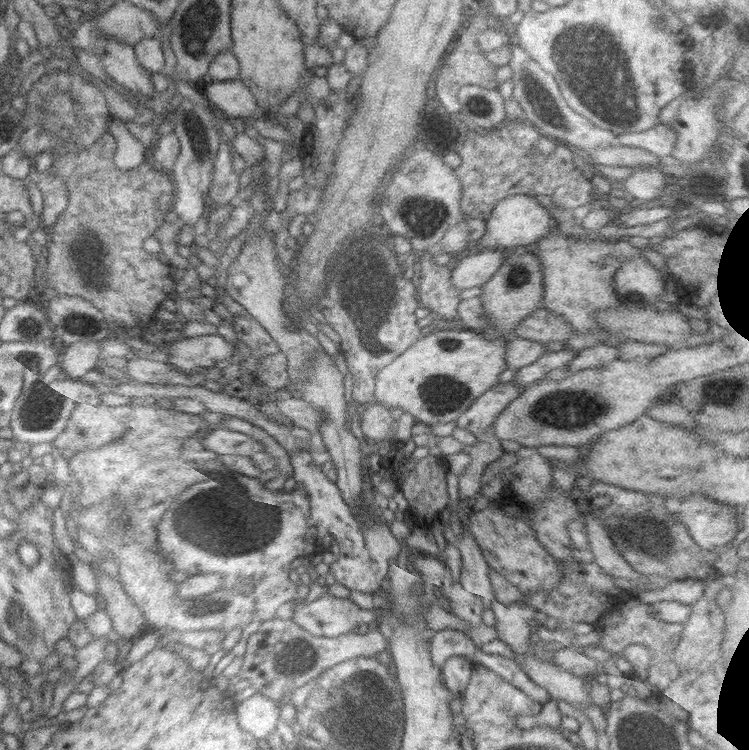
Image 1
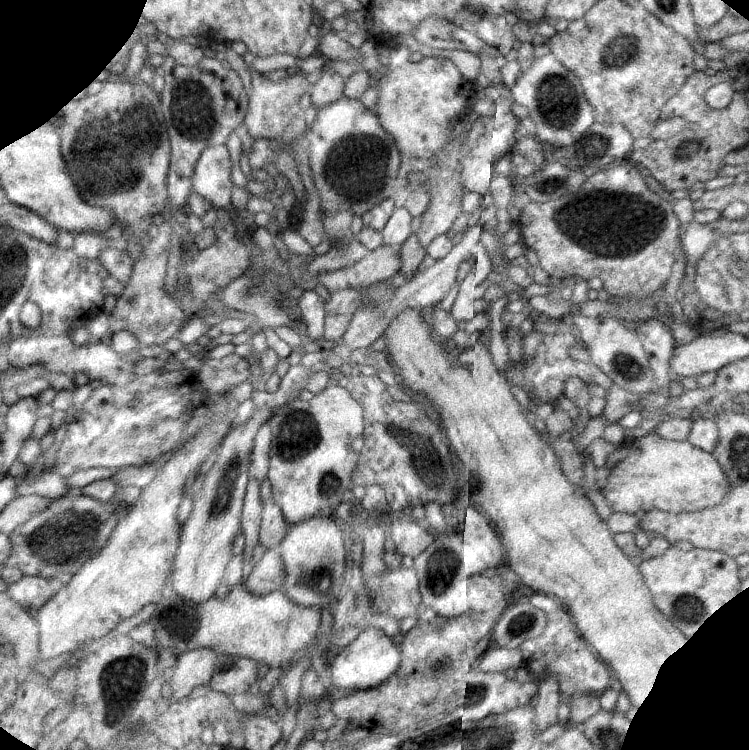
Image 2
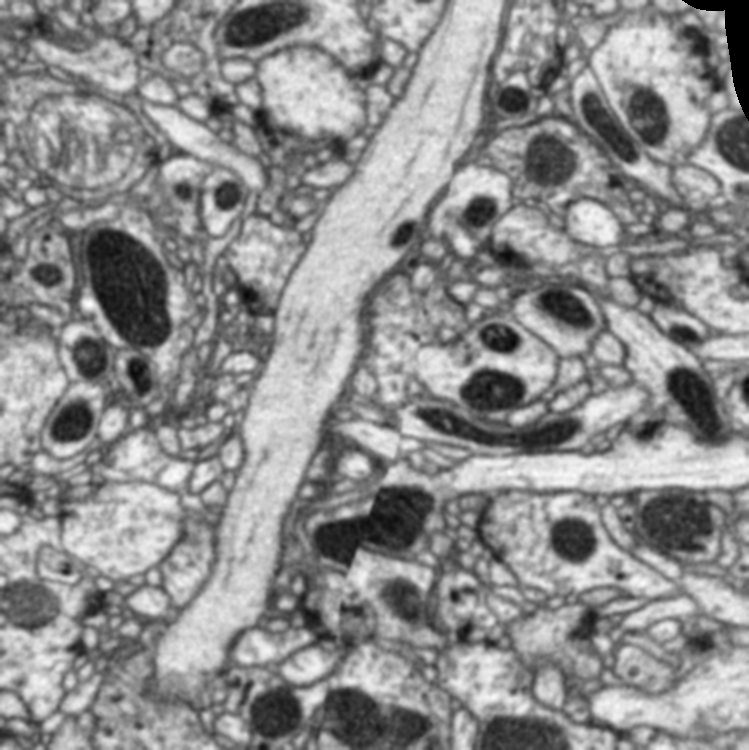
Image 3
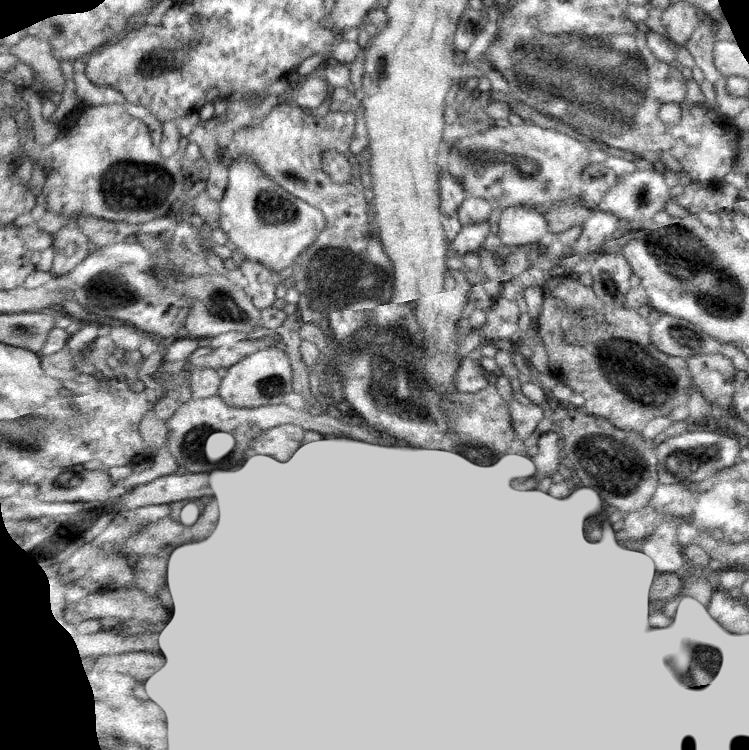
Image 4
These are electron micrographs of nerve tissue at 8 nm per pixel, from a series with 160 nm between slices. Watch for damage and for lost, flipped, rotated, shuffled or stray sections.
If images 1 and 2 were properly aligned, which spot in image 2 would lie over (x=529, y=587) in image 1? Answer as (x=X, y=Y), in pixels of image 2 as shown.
(x=88, y=414)

